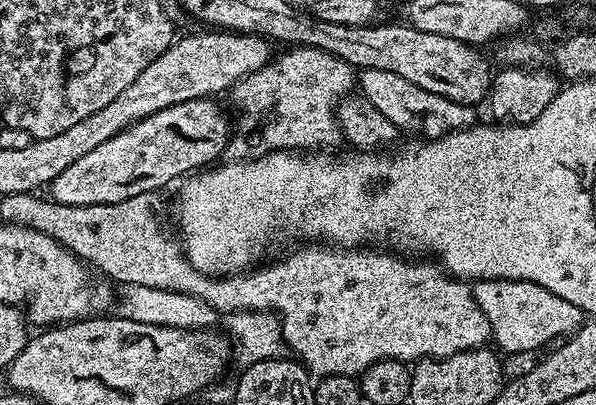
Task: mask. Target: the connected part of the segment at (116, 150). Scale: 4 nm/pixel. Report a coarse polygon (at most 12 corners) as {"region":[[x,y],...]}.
{"region":[[212,98],[129,124],[66,166],[51,199],[126,202],[225,155]]}

